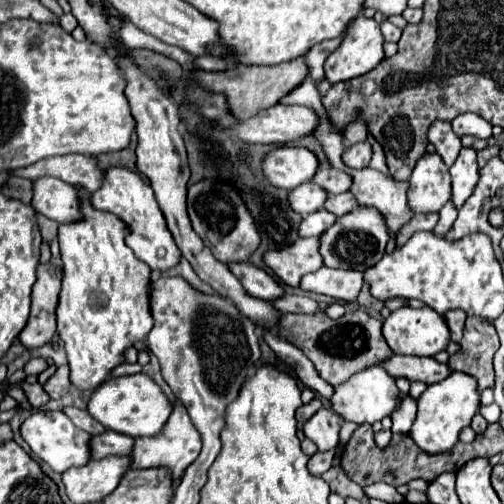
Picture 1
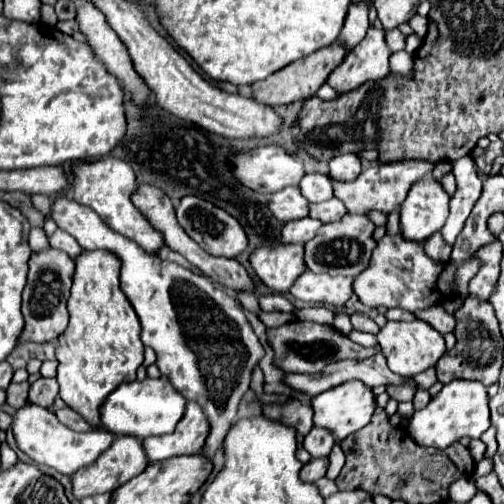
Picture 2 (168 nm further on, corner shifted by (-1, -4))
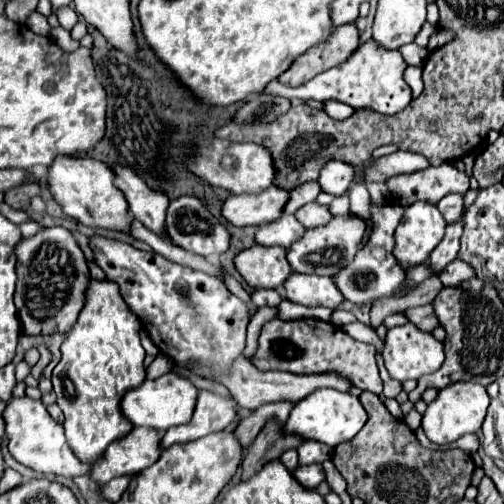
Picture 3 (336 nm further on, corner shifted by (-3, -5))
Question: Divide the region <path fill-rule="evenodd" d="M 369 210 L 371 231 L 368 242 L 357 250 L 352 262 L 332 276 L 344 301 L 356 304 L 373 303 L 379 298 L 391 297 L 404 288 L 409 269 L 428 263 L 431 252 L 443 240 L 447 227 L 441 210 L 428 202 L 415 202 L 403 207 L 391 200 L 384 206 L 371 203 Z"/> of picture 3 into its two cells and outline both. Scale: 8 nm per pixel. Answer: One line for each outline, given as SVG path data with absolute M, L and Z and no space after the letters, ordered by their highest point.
M389 201L384 206L370 204L371 231L368 242L357 250L352 262L340 268L333 274L332 280L336 284L336 289L340 290L344 301L356 304L373 303L379 298L394 296L399 289L406 284L407 271L401 270L396 258L393 258L392 249L395 245L395 230L400 225L405 207L400 206L396 201Z
M415 202L405 207L400 225L395 230L395 245L392 249L393 258L396 258L401 270L409 271L413 266L425 265L433 252L443 240L447 227L441 210L437 205L429 205L428 202Z

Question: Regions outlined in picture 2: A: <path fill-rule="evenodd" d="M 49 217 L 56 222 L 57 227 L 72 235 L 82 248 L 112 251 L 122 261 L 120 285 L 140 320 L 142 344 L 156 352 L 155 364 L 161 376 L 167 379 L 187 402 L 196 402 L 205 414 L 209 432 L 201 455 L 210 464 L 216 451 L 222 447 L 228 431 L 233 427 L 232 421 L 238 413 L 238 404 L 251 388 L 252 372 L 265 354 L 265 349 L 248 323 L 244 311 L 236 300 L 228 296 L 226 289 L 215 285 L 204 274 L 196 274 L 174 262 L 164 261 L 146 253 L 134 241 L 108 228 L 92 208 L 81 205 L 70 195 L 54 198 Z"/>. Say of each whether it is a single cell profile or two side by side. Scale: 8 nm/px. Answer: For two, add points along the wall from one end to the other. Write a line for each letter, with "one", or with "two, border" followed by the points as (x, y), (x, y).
A: one

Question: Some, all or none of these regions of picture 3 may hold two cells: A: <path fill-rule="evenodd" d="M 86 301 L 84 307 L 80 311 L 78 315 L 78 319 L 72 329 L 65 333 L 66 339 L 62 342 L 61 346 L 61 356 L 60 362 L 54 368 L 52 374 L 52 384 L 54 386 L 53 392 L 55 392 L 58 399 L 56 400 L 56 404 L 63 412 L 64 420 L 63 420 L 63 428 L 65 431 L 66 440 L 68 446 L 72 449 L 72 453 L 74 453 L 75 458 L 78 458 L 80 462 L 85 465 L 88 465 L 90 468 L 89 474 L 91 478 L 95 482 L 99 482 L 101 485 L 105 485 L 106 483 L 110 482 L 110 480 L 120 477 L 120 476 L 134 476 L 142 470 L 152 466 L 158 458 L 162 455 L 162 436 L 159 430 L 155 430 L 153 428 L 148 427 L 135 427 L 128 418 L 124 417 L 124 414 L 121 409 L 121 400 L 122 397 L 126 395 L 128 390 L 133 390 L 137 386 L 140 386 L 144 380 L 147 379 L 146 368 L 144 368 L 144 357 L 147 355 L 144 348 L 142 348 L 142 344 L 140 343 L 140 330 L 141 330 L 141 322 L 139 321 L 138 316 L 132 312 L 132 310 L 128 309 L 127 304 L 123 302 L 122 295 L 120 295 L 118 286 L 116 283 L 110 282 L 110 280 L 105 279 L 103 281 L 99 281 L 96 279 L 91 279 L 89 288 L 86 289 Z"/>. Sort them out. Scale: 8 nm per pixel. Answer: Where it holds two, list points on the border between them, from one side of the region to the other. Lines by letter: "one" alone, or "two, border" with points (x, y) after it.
A: two, border (134, 426), (127, 434), (115, 440), (106, 449), (102, 458), (90, 468)

